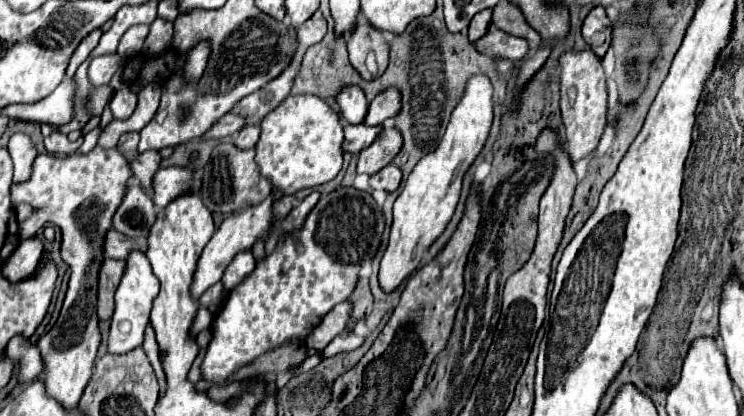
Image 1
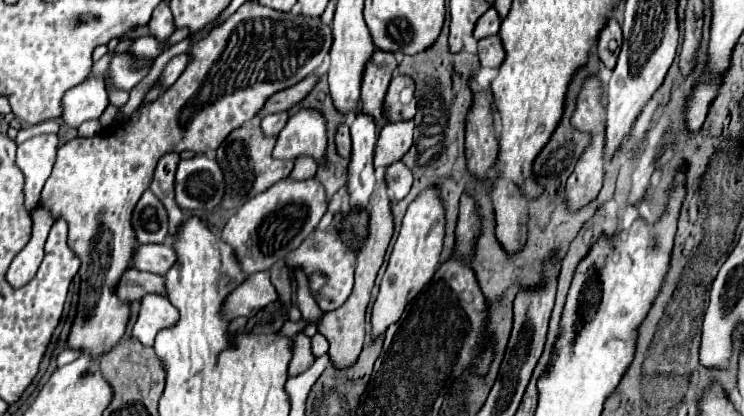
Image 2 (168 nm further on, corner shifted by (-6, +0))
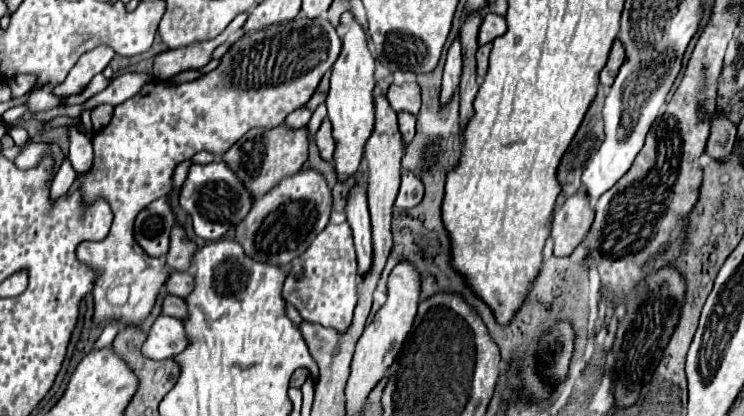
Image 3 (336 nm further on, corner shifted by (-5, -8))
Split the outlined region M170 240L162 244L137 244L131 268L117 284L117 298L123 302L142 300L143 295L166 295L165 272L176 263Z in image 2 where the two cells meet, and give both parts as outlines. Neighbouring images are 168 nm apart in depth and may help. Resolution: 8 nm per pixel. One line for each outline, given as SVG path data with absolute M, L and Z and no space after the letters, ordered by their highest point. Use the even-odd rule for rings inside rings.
M170 240L162 244L137 244L131 266L143 272L165 276L176 260L176 251Z
M131 266L117 284L117 298L123 302L133 302L142 300L143 295L148 294L165 296L165 279Z

